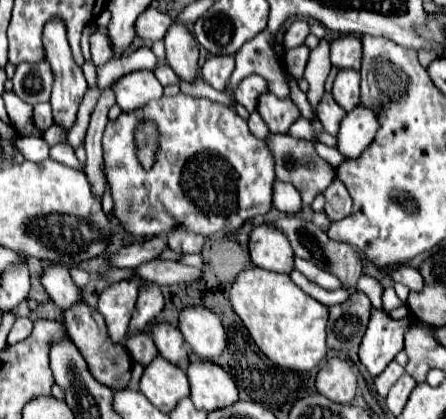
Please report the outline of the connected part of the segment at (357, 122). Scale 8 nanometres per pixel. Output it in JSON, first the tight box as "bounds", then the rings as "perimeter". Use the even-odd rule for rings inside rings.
{"bounds":[337,107,377,159],"perimeter":[[[357,107],[341,121],[341,129],[337,135],[337,149],[347,159],[357,159],[363,149],[373,141],[377,135],[377,113],[369,111],[367,107]]]}

